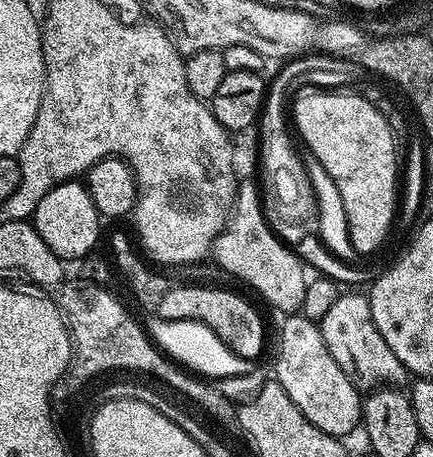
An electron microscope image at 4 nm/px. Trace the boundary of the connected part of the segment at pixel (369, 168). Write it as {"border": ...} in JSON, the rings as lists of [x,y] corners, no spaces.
{"border":[[[303,91],[292,101],[292,125],[301,144],[308,153],[320,161],[321,166],[336,183],[340,200],[347,215],[347,231],[355,254],[374,253],[386,241],[390,224],[396,221],[396,202],[400,197],[400,153],[394,150],[396,136],[377,104],[365,101],[358,93],[344,91]]]}

